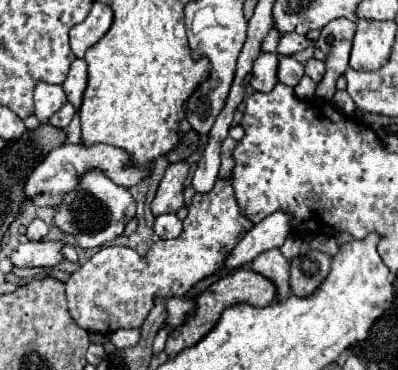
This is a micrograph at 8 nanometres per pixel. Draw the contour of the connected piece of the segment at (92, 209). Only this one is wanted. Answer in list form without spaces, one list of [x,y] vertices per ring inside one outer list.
[[[89,169],[85,175],[81,175],[77,187],[65,193],[63,201],[55,207],[53,221],[55,227],[59,227],[63,233],[73,235],[79,247],[93,249],[117,239],[133,217],[135,199],[129,193],[129,189],[113,183],[109,177],[105,177],[101,169]]]

